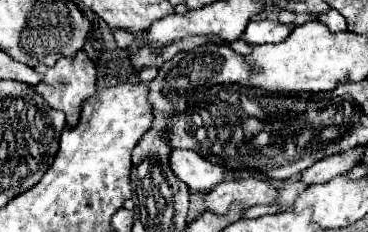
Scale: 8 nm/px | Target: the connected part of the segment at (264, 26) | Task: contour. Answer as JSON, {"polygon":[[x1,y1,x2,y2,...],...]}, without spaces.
{"polygon":[[251,20,243,40,249,44,279,44,293,32,293,28,295,24,281,24,279,20]]}

